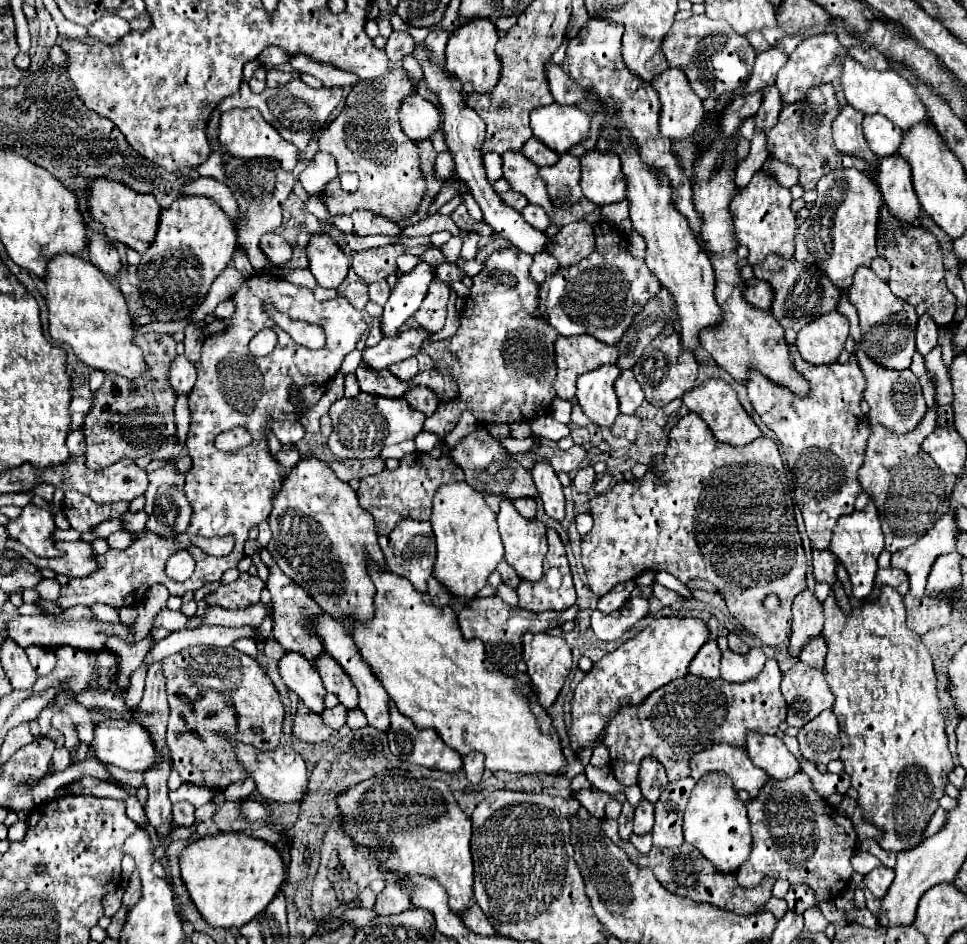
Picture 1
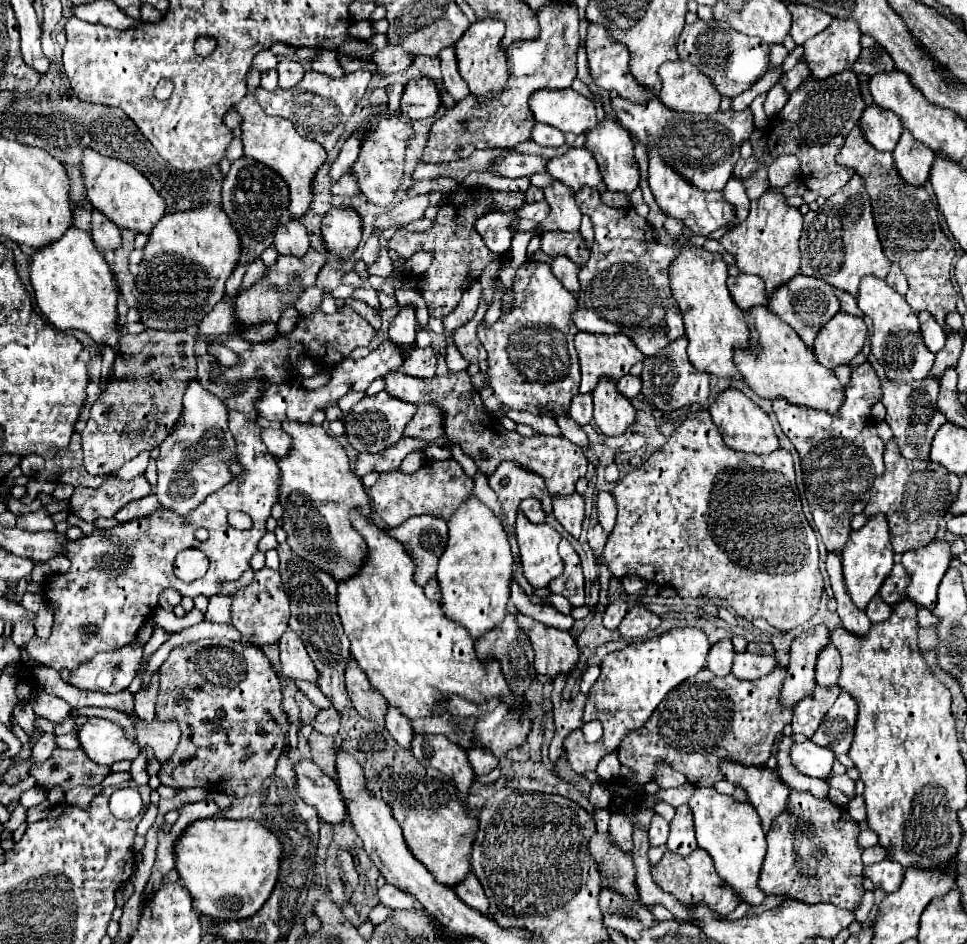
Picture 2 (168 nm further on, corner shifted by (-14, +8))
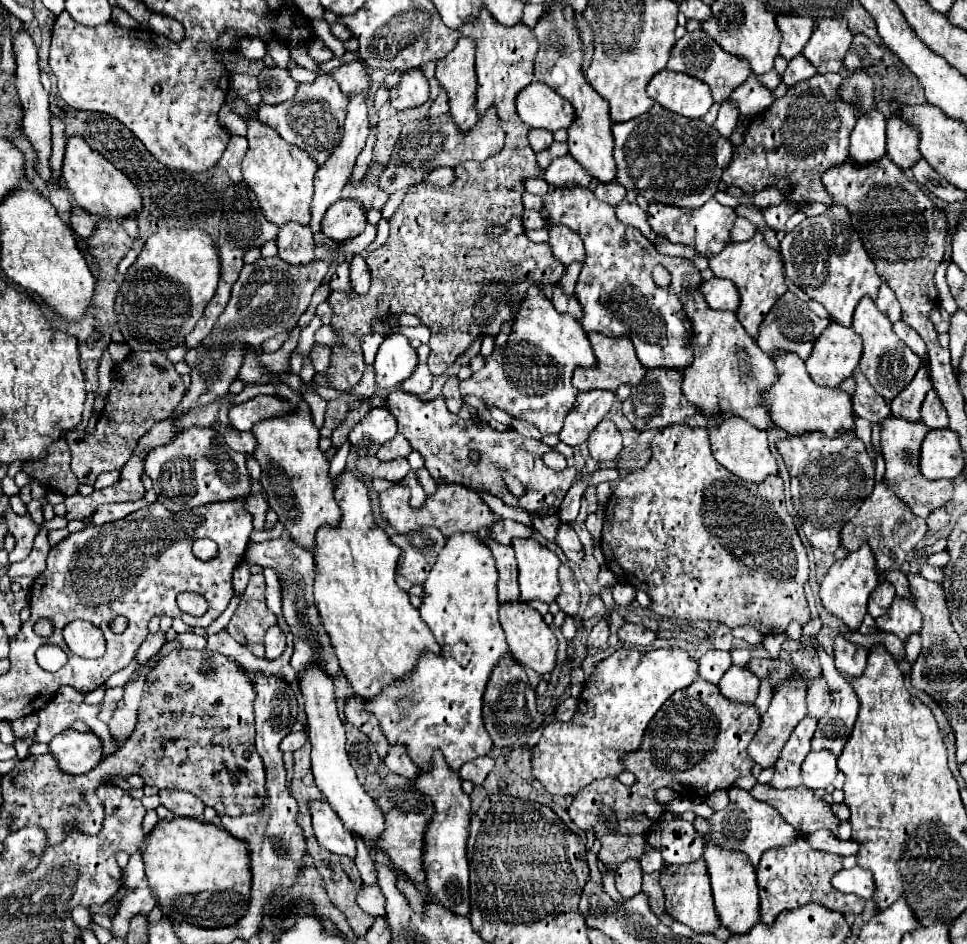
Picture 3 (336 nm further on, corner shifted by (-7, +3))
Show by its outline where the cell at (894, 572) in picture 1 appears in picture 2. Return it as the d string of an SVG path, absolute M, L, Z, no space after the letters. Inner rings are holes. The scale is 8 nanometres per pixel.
M898 562L894 564L890 576L886 578L886 582L880 588L880 596L886 604L894 606L906 592L906 586L910 584L910 574L906 574L906 568Z

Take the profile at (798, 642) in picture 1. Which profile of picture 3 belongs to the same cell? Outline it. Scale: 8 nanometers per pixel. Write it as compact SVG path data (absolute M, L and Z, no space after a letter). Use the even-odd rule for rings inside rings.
M787 679L785 683L779 685L779 689L773 693L775 697L771 699L771 705L767 713L761 719L761 727L755 735L755 739L749 743L749 755L753 757L755 763L759 763L763 769L773 767L781 755L781 749L785 747L791 731L797 727L797 723L807 715L805 709L805 695L807 695L807 685L803 679Z

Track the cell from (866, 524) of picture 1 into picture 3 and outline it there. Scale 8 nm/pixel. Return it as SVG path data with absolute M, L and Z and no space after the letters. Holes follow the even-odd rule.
M861 545L857 551L849 553L845 559L831 565L829 573L821 583L821 603L831 615L841 619L849 631L859 631L861 621L867 613L867 599L875 587L877 587L875 557L869 545Z

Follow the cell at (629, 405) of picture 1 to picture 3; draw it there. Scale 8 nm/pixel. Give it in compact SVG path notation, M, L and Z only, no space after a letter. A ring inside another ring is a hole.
M587 391L579 393L571 413L565 417L565 425L559 439L569 447L581 447L589 433L605 419L615 401L613 391Z

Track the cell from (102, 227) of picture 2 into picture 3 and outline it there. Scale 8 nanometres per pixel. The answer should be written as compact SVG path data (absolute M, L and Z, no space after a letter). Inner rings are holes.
M73 207L71 209L71 229L79 235L79 237L89 237L93 227L95 227L95 217L87 211L83 211L81 207Z

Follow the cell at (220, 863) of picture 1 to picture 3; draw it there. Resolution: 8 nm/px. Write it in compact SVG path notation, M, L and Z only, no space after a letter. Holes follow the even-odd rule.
M173 817L171 821L159 819L153 831L145 839L143 847L143 863L145 863L145 877L149 887L167 919L171 923L191 923L197 927L229 927L231 923L239 921L247 907L239 907L239 897L243 903L249 903L251 897L251 869L247 859L247 847L243 841L229 835L229 831L213 825L195 821L191 817Z

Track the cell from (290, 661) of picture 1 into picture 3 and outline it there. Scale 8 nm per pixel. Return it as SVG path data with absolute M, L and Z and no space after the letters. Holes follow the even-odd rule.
M275 625L267 631L263 645L265 645L265 657L267 659L277 659L285 651L285 635L279 629L279 625Z

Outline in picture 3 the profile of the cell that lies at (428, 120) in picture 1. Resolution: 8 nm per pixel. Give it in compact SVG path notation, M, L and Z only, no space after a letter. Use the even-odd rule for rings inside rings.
M421 69L415 71L405 71L399 79L399 83L389 91L391 99L389 103L403 111L403 109L411 109L411 107L419 107L423 103L427 103L429 99L429 83L425 79L425 75L421 73Z

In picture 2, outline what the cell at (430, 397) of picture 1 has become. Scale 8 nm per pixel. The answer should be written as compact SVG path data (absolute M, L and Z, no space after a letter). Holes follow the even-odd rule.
M434 402L418 404L418 412L406 426L406 436L416 436L422 440L434 440L444 434L444 412Z

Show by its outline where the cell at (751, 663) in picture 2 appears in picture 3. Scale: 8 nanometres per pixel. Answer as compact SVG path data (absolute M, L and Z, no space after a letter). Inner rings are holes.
M733 665L719 681L719 691L733 703L753 705L759 693L759 679L747 667Z

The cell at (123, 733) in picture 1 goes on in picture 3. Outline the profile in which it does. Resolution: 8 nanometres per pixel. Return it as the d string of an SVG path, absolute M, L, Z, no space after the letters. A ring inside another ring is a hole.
M67 729L53 737L49 743L49 753L55 755L59 769L69 775L83 775L97 767L103 747L95 733L79 733Z

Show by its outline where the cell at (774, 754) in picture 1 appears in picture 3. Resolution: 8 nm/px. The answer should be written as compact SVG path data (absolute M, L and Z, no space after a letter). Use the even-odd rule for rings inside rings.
M811 751L801 767L801 777L803 783L809 789L825 789L833 783L835 775L839 773L837 769L837 757L829 751Z

